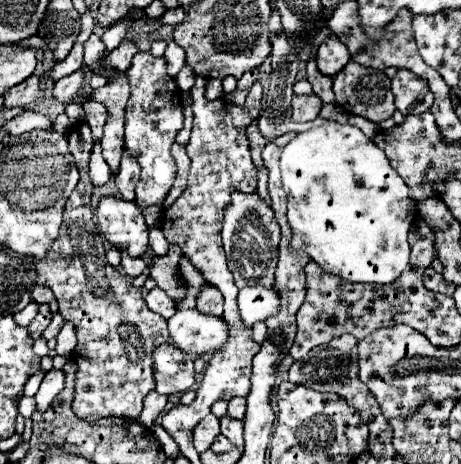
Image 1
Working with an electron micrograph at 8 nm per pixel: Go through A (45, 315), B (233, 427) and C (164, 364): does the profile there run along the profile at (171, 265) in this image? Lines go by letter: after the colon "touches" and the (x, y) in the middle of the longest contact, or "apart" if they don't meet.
A: apart
B: apart
C: apart

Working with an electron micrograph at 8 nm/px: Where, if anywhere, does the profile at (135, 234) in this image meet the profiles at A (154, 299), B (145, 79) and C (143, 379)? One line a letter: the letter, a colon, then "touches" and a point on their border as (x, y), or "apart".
A: apart
B: touches (137, 205)
C: touches (96, 224)

